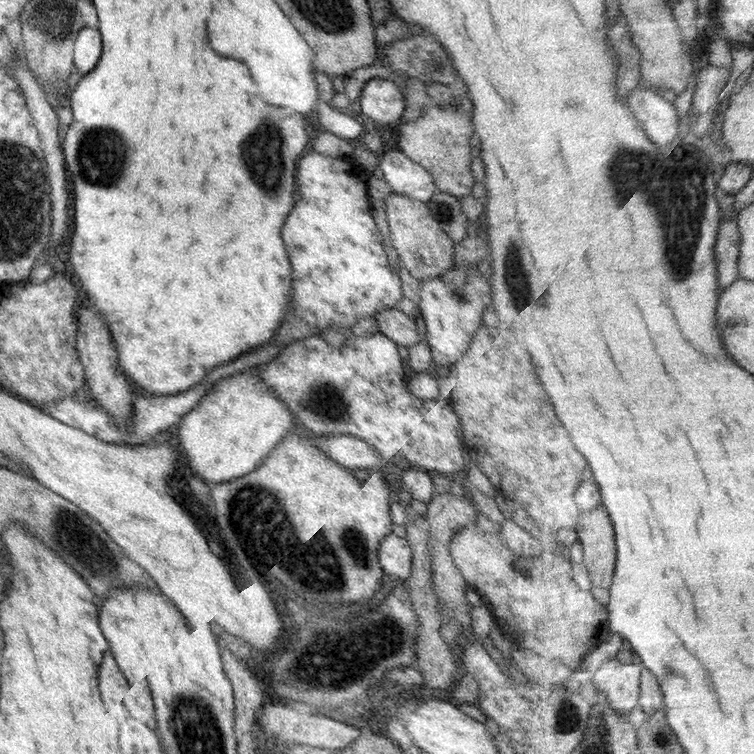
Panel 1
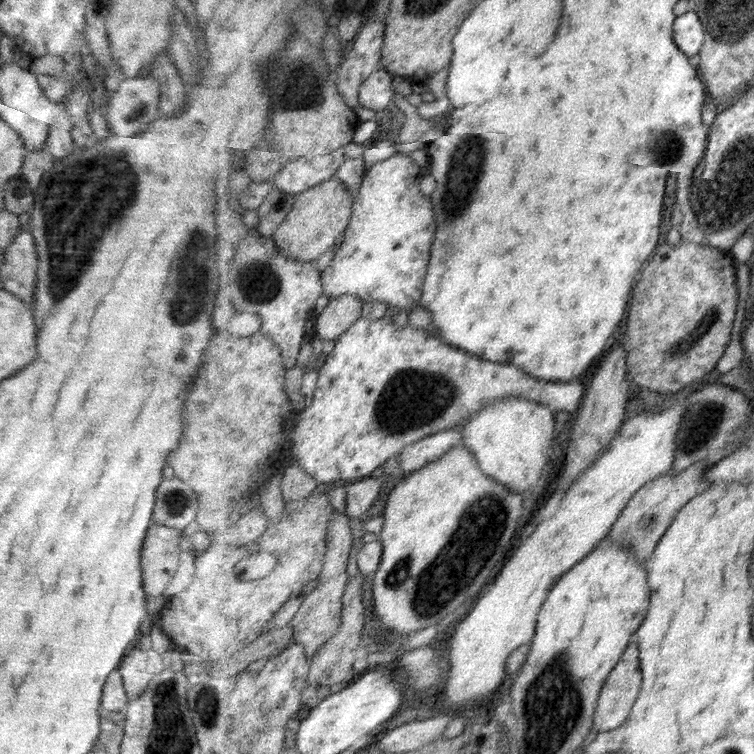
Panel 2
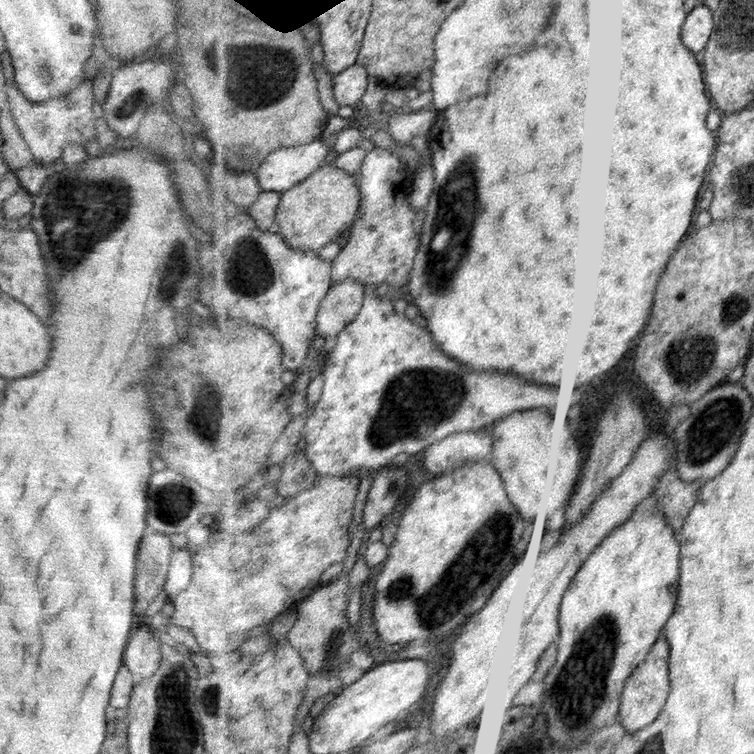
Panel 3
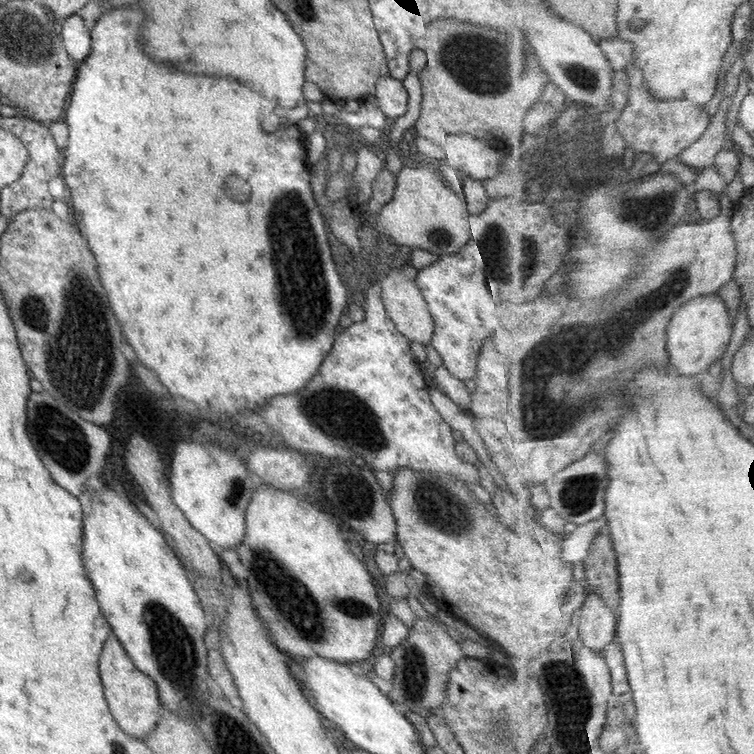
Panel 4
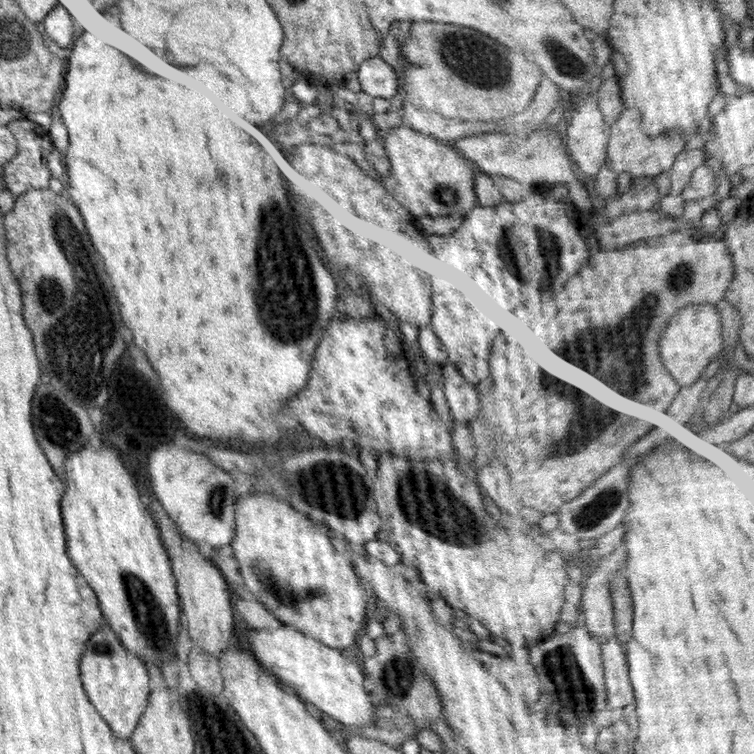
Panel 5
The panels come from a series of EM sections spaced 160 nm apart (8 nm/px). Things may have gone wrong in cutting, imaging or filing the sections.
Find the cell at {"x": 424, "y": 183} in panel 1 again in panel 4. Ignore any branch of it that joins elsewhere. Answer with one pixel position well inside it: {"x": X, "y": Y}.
{"x": 466, "y": 155}

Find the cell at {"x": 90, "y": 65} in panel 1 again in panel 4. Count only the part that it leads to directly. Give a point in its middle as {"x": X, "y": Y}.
{"x": 76, "y": 41}

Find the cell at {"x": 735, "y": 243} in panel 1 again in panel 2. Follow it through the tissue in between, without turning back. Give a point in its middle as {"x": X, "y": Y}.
{"x": 17, "y": 272}

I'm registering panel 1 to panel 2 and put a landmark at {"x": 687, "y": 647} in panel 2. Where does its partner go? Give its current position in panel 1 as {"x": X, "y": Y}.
{"x": 56, "y": 654}

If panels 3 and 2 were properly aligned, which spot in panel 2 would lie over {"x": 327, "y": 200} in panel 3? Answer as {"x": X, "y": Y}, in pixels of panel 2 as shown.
{"x": 328, "y": 201}

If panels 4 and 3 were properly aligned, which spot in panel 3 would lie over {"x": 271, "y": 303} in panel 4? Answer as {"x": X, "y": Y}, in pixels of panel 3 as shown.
{"x": 476, "y": 290}

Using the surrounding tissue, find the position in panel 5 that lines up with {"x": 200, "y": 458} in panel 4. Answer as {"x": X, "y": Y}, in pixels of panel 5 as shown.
{"x": 193, "y": 449}

